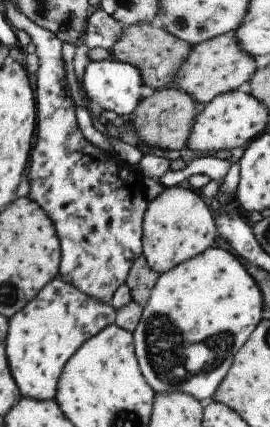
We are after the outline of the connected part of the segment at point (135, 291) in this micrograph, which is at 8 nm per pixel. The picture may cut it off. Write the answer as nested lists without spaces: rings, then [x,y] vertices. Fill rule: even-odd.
[[[140,254],[136,260],[132,262],[132,267],[129,269],[125,279],[131,301],[136,302],[141,308],[146,306],[148,296],[158,276],[159,274],[148,267],[144,256]]]

